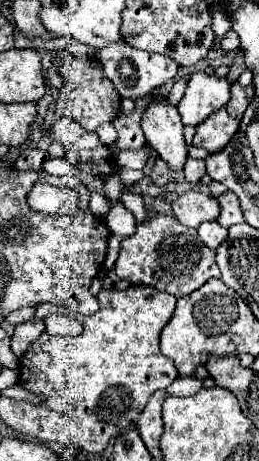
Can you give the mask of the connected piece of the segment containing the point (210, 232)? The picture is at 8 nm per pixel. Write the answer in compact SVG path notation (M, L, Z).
M207 221L207 223L199 225L197 233L209 249L217 249L227 239L227 229L223 229L217 221Z

